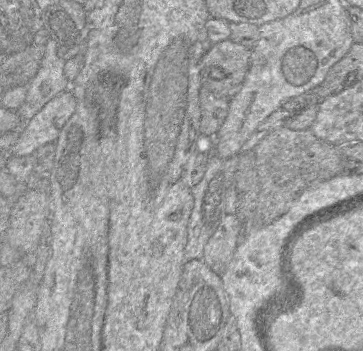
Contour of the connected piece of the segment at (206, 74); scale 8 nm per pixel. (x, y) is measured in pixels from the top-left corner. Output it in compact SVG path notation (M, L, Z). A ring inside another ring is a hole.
M230 39L211 45L199 62L201 86L231 98L241 87L250 66L252 49Z

